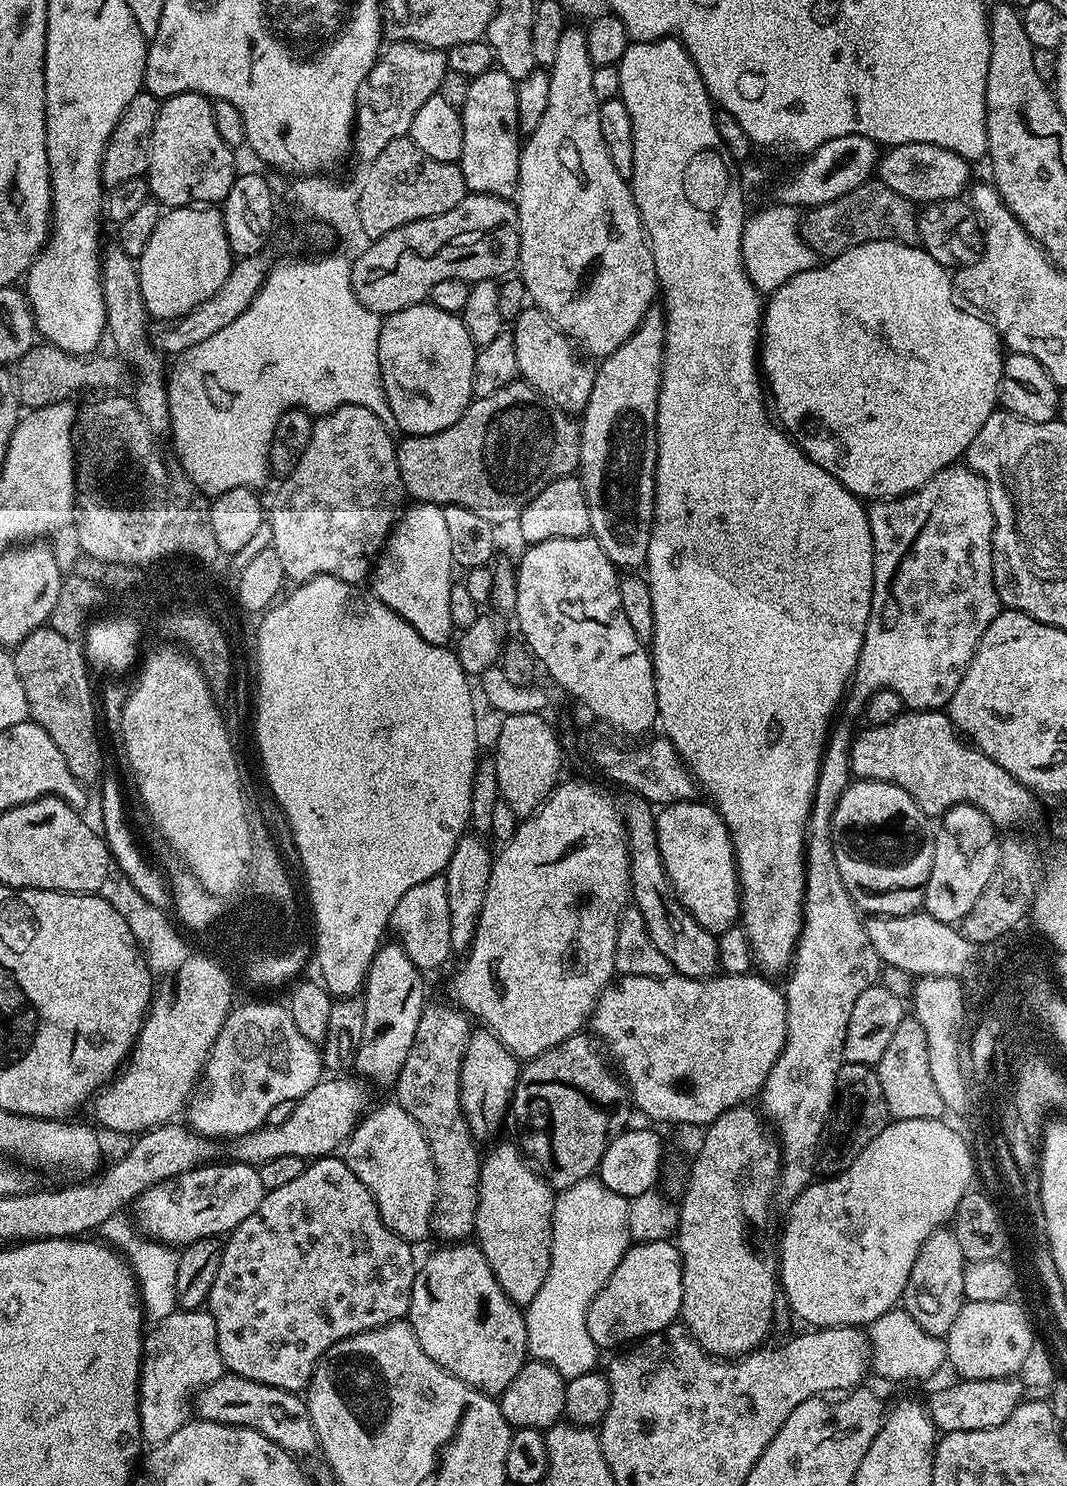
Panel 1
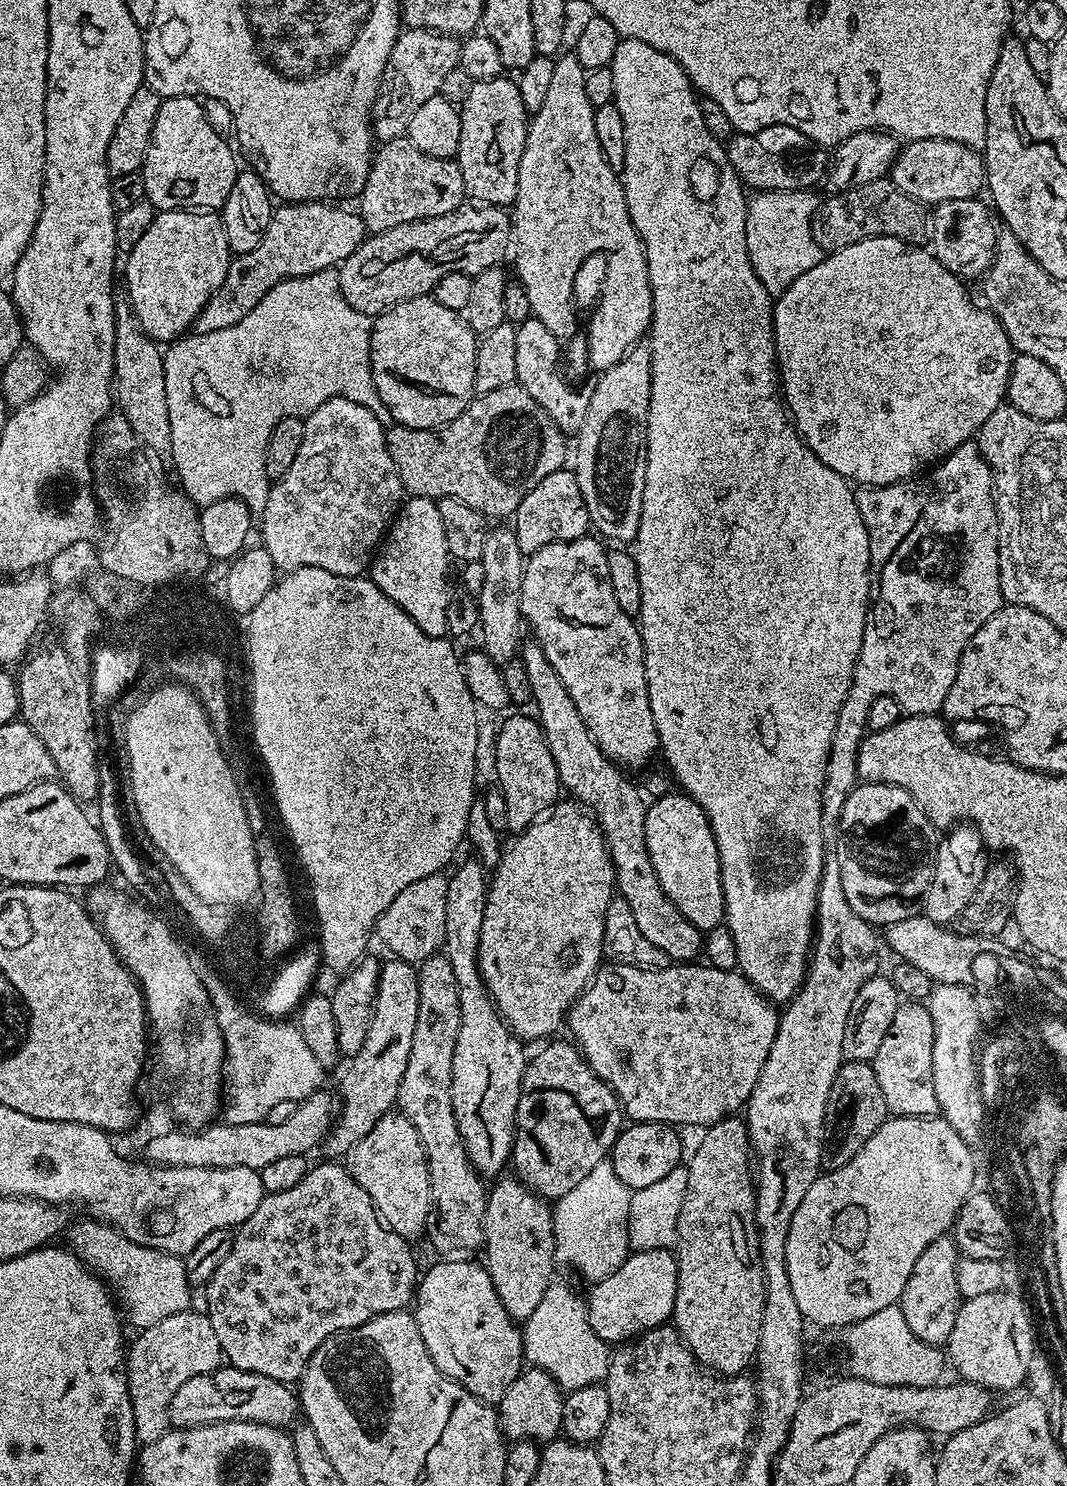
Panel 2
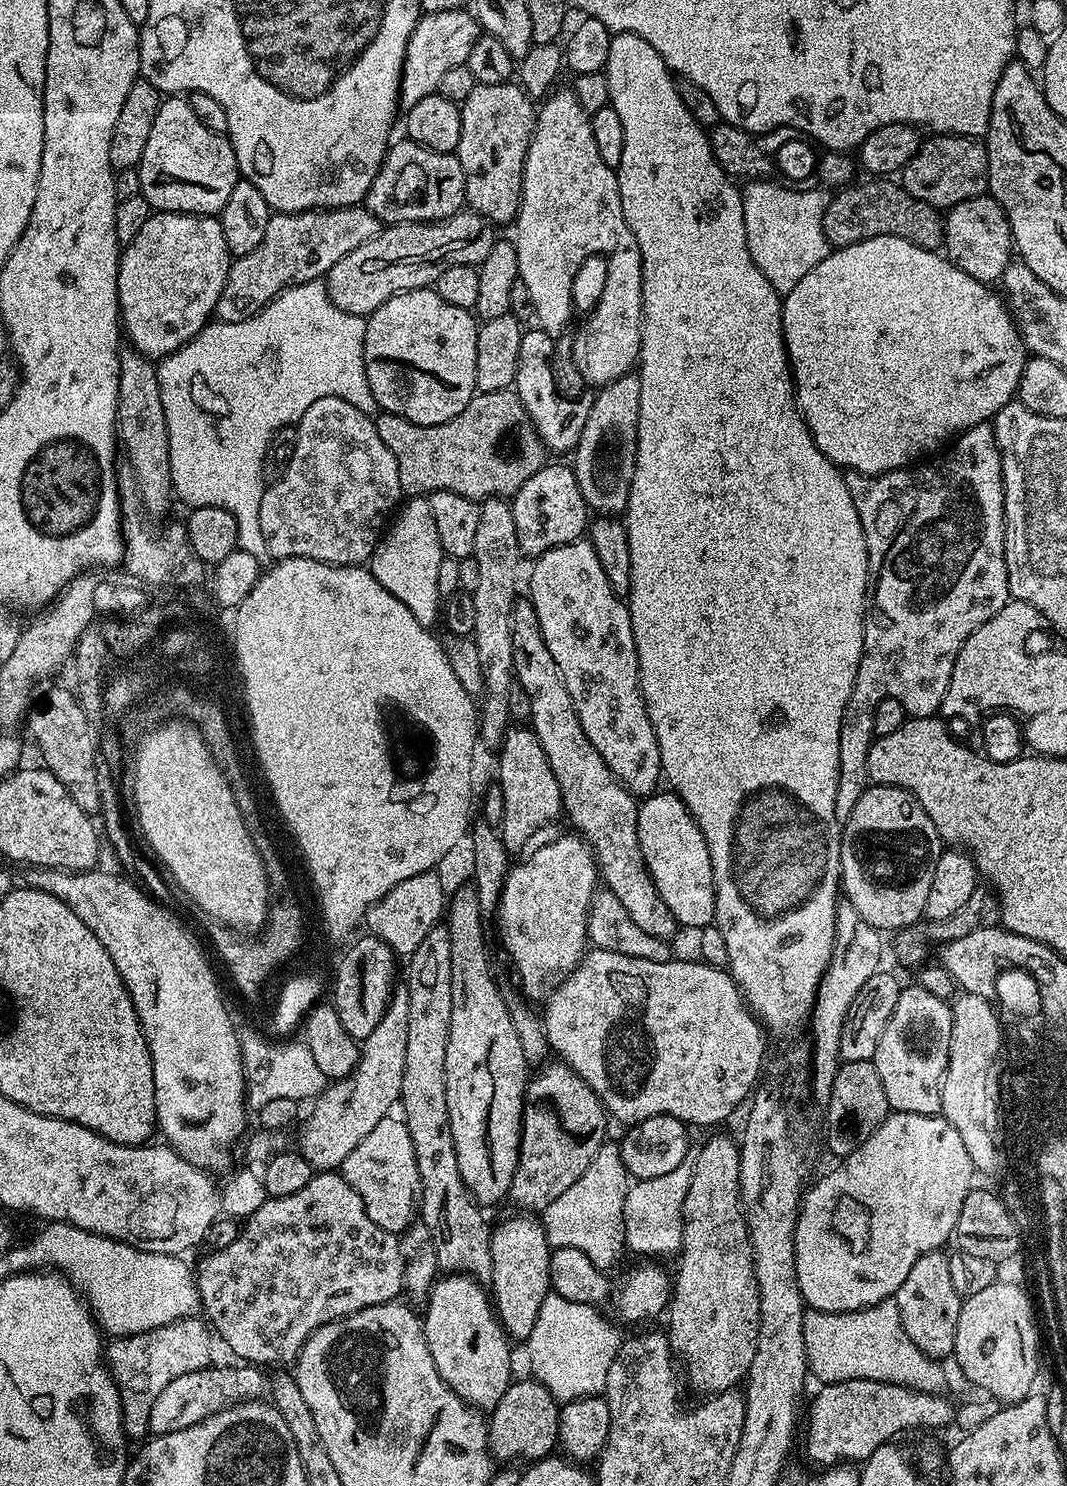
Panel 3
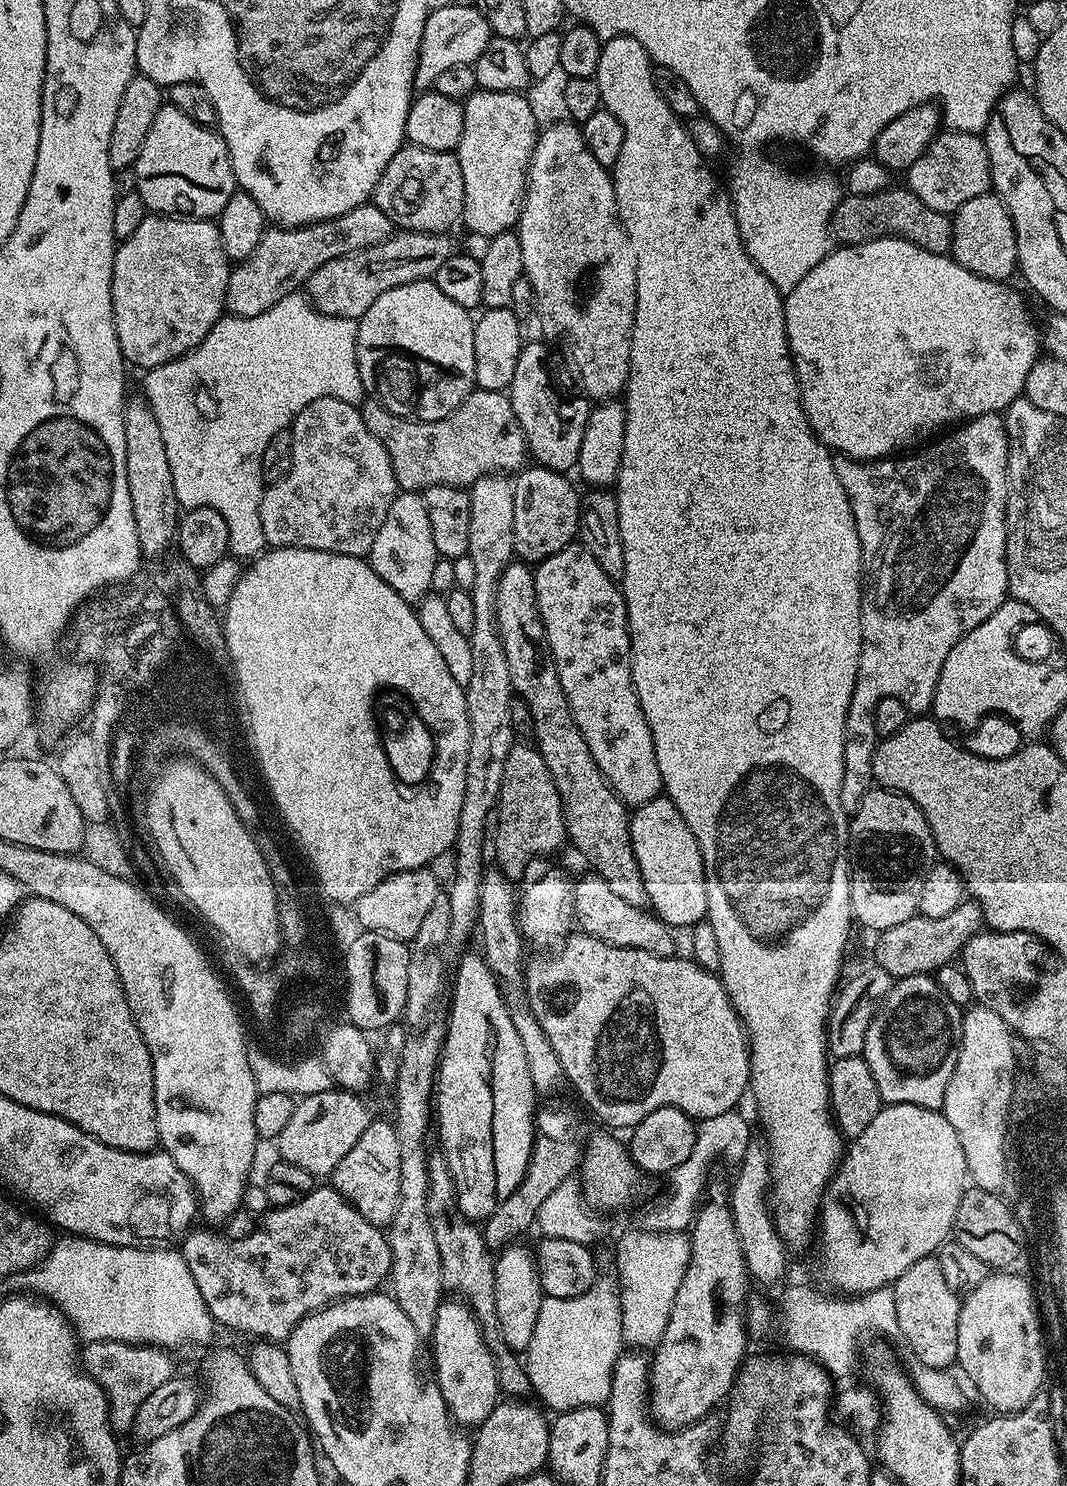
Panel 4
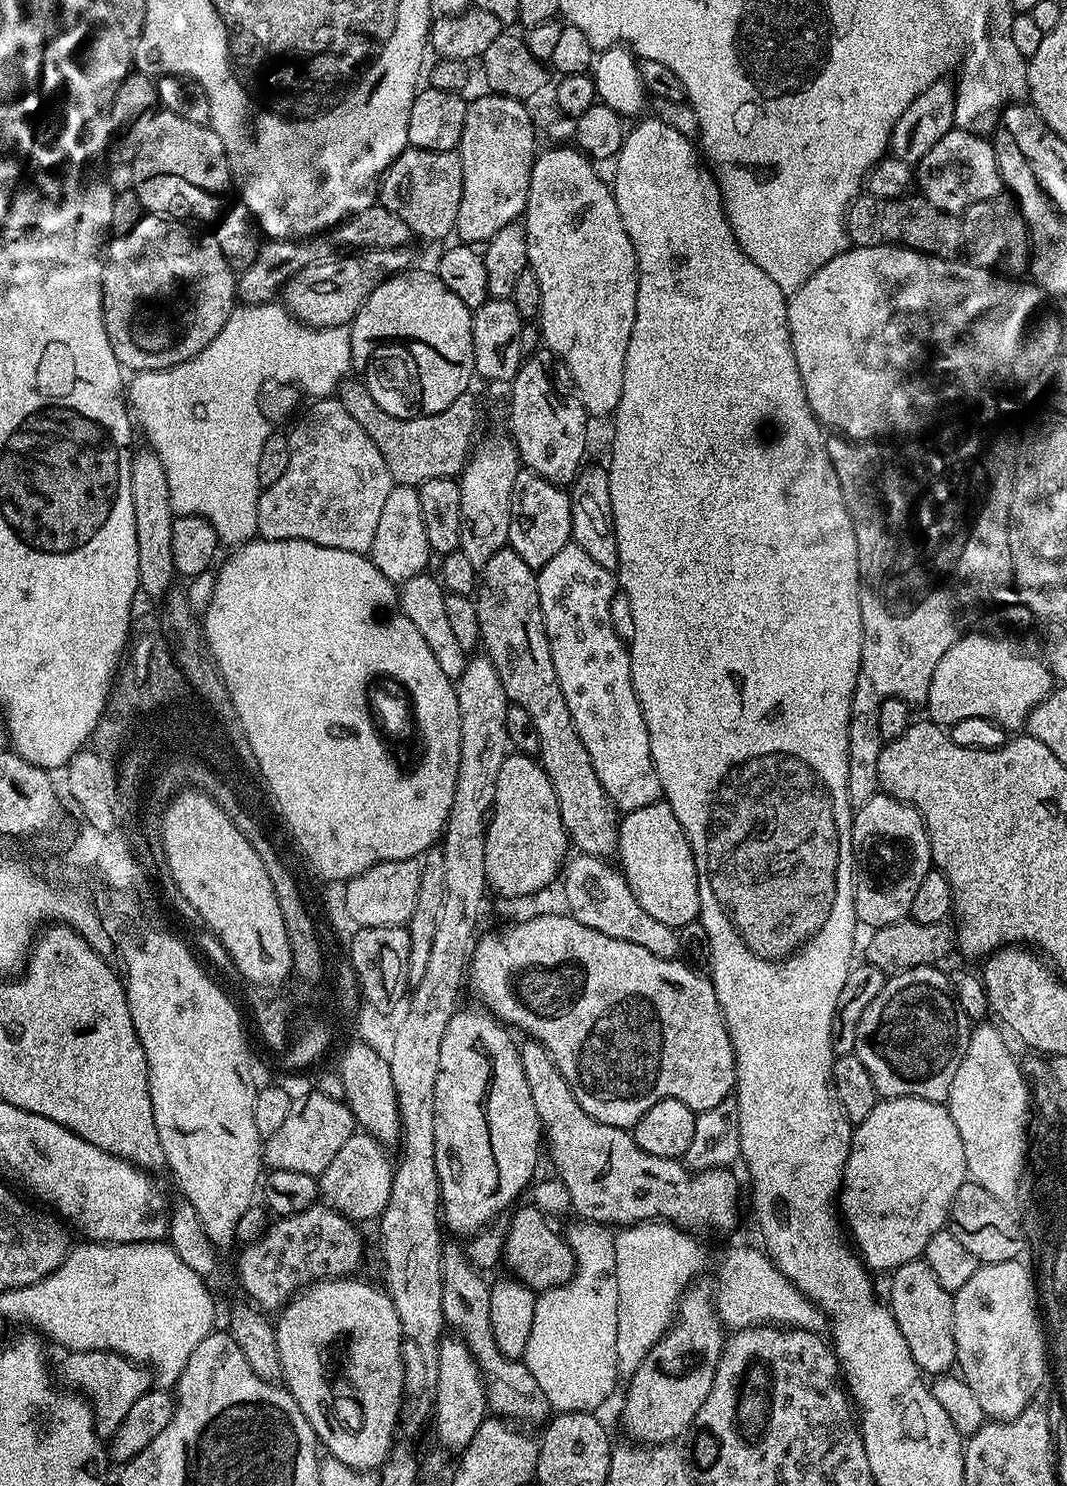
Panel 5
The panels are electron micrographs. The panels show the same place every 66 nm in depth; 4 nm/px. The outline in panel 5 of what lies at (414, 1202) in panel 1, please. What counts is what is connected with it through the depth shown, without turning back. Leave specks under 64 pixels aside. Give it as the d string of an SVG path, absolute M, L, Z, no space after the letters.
M363 1130L352 1133L342 1145L342 1150L334 1154L330 1166L319 1176L320 1196L329 1208L340 1212L353 1222L375 1221L384 1213L386 1202L390 1202L392 1189L393 1161L388 1161L385 1145Z

